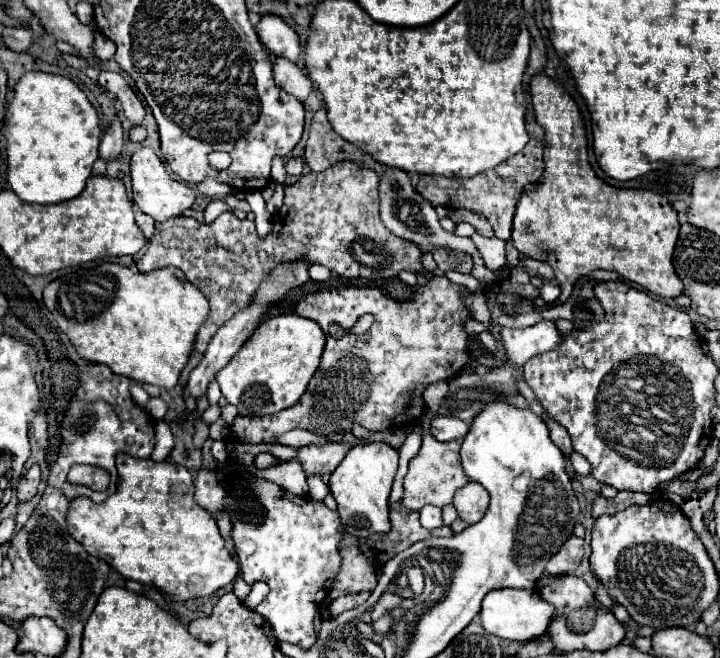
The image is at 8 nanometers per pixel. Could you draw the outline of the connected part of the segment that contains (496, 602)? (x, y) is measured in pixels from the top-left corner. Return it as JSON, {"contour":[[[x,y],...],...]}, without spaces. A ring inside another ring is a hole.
{"contour":[[[500,588],[500,590],[492,590],[484,598],[482,610],[480,610],[480,620],[482,620],[482,626],[486,628],[486,632],[490,632],[502,640],[528,642],[528,640],[536,640],[548,632],[548,624],[554,618],[554,610],[556,608],[552,608],[552,604],[548,604],[536,592],[536,588],[528,588],[528,590]]]}

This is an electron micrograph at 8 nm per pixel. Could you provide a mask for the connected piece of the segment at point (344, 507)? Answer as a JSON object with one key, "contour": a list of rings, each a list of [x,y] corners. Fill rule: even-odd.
{"contour":[[[358,444],[354,446],[340,466],[330,474],[330,492],[338,502],[338,514],[344,530],[352,536],[368,538],[372,534],[384,534],[390,530],[388,498],[398,470],[398,452],[388,444]]]}

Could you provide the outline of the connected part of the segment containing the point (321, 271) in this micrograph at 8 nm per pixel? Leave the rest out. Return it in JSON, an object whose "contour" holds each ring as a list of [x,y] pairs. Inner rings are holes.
{"contour":[[[312,264],[312,266],[308,268],[308,276],[310,276],[310,280],[314,280],[314,282],[324,282],[324,280],[330,278],[330,270],[324,268],[324,266],[320,266],[320,264]]]}

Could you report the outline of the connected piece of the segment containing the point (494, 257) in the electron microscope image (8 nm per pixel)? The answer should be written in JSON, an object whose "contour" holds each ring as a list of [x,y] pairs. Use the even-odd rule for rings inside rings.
{"contour":[[[476,232],[476,236],[472,236],[472,240],[478,246],[478,250],[490,270],[498,270],[498,268],[506,266],[506,242],[504,240],[496,238],[496,236],[486,238],[478,232]]]}

